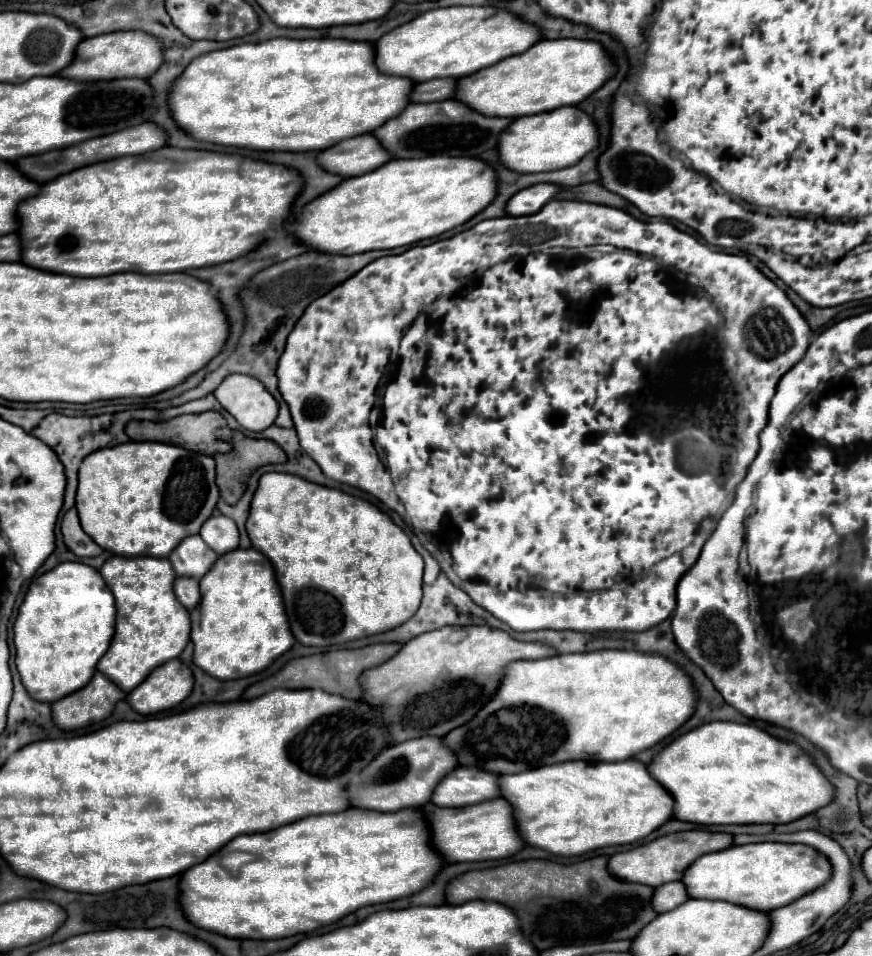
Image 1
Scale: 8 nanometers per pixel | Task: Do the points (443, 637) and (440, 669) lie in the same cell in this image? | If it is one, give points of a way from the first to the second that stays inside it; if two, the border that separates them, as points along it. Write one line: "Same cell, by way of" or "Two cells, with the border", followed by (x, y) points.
Same cell, by way of (440, 651)

